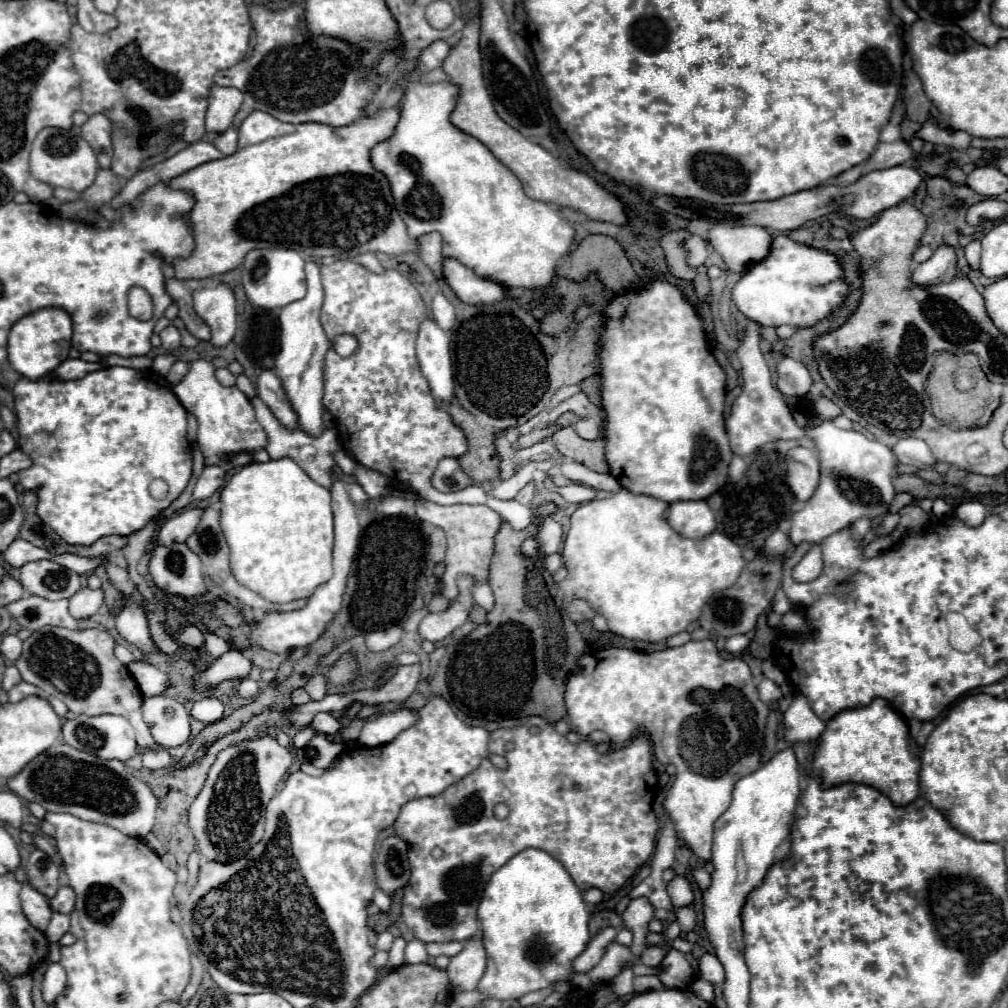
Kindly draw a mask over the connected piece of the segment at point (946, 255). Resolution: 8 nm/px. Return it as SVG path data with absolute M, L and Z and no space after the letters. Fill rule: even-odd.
M938 247L934 255L920 263L912 271L912 283L926 287L926 285L938 285L944 281L950 281L956 275L956 253L954 247Z

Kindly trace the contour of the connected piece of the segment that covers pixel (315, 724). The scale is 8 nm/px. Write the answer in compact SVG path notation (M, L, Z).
M316 713L310 725L316 733L324 733L324 735L336 735L340 731L340 723L332 713Z

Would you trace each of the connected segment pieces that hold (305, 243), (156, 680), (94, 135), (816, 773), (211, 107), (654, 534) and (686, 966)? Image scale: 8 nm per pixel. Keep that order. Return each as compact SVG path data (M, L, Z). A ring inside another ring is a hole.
M390 107L390 109L384 109L378 115L364 115L364 117L360 117L358 121L354 121L350 125L330 127L330 125L322 125L322 123L300 123L300 125L282 123L282 121L274 119L272 115L262 113L262 111L254 111L252 115L248 115L248 119L240 127L240 147L236 149L234 155L222 157L222 159L216 159L216 161L208 161L208 163L204 163L204 165L200 165L196 169L190 169L184 175L180 175L180 177L170 181L170 185L174 189L190 191L196 197L196 205L194 205L194 209L190 213L190 223L194 227L196 249L194 249L194 253L190 257L174 261L176 279L208 279L208 277L214 277L214 275L222 275L222 273L226 273L230 269L236 269L244 261L248 251L252 251L252 249L274 249L274 247L294 249L294 251L306 253L306 255L310 255L314 259L320 259L320 257L352 259L352 257L356 257L360 253L386 253L386 255L416 253L426 263L426 267L430 267L430 271L436 277L442 277L442 263L444 263L444 257L442 257L442 237L440 235L426 235L426 237L420 237L420 239L412 239L408 235L406 225L404 225L404 221L398 215L398 209L394 205L394 197L390 193L390 183L386 181L386 177L380 171L376 171L372 167L372 161L370 161L370 151L374 149L374 145L378 145L378 143L382 143L382 141L392 137L392 133L396 129L396 123L398 123L398 117L400 117L400 107Z
M130 663L128 665L130 673L134 675L134 679L138 681L138 687L142 689L144 697L156 697L156 695L164 695L166 689L170 687L170 679L166 673L162 673L160 669L156 669L154 665L146 665L146 663Z
M98 113L92 115L82 127L80 127L80 137L88 141L88 145L94 149L98 155L98 163L102 169L108 169L112 163L114 147L112 147L112 123L106 115Z
M874 699L868 707L846 709L830 719L812 761L812 777L822 789L852 781L886 793L894 805L908 805L918 797L918 769L920 747L910 737L908 723L886 699Z
M214 85L208 97L208 113L206 113L206 131L222 133L232 125L236 111L242 105L242 91L234 87Z
M620 489L616 495L582 503L572 513L572 525L564 541L564 565L570 569L568 577L560 583L566 599L584 599L600 613L608 629L616 635L636 641L660 643L668 637L686 631L686 627L700 615L702 605L714 591L734 585L742 567L746 565L742 549L730 541L730 537L714 531L702 541L686 539L670 529L664 513L668 503L648 495L634 495L628 489Z
M670 949L662 961L660 977L668 987L686 989L696 979L696 969L690 965L690 961L686 959L684 953Z

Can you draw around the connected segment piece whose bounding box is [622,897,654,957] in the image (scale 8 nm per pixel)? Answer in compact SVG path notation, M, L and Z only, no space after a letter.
M646 897L632 899L626 911L622 913L624 925L634 931L634 943L630 945L630 949L636 957L640 957L640 953L646 949L644 937L648 933L648 921L652 919L652 915L654 915L654 907L650 905L650 901L646 901Z

